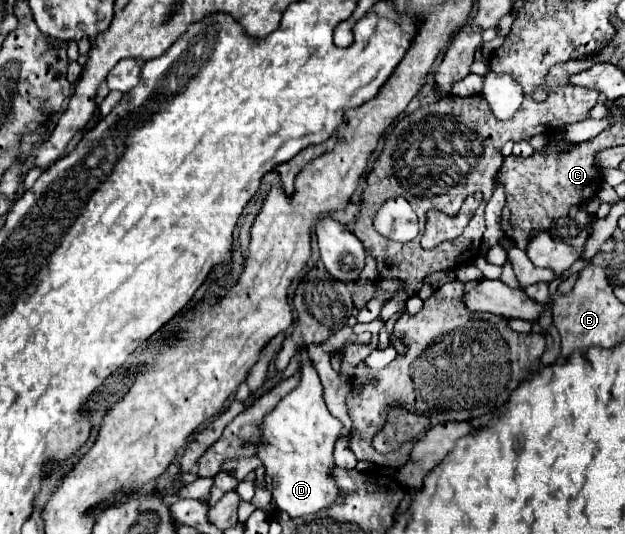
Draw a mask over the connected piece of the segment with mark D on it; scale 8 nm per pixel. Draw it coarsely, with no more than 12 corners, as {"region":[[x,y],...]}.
{"region":[[304,356],[258,458],[290,518],[340,498],[342,422]]}

